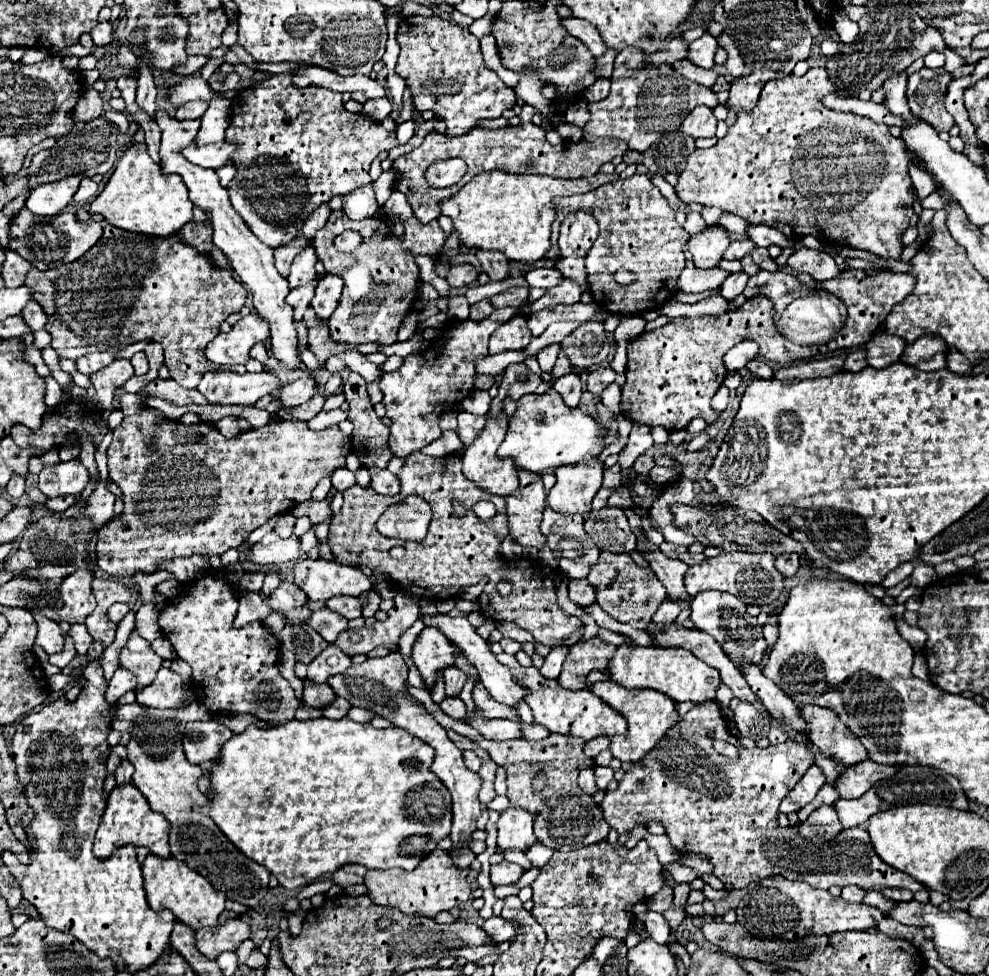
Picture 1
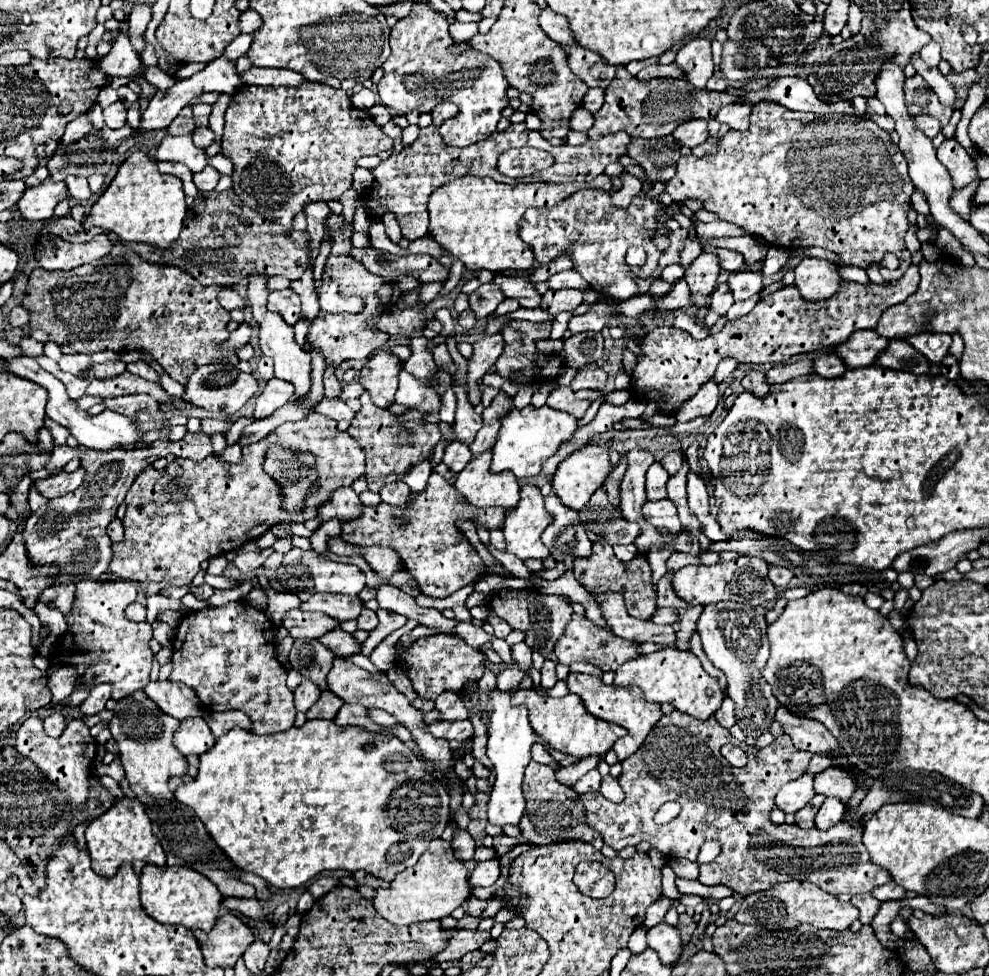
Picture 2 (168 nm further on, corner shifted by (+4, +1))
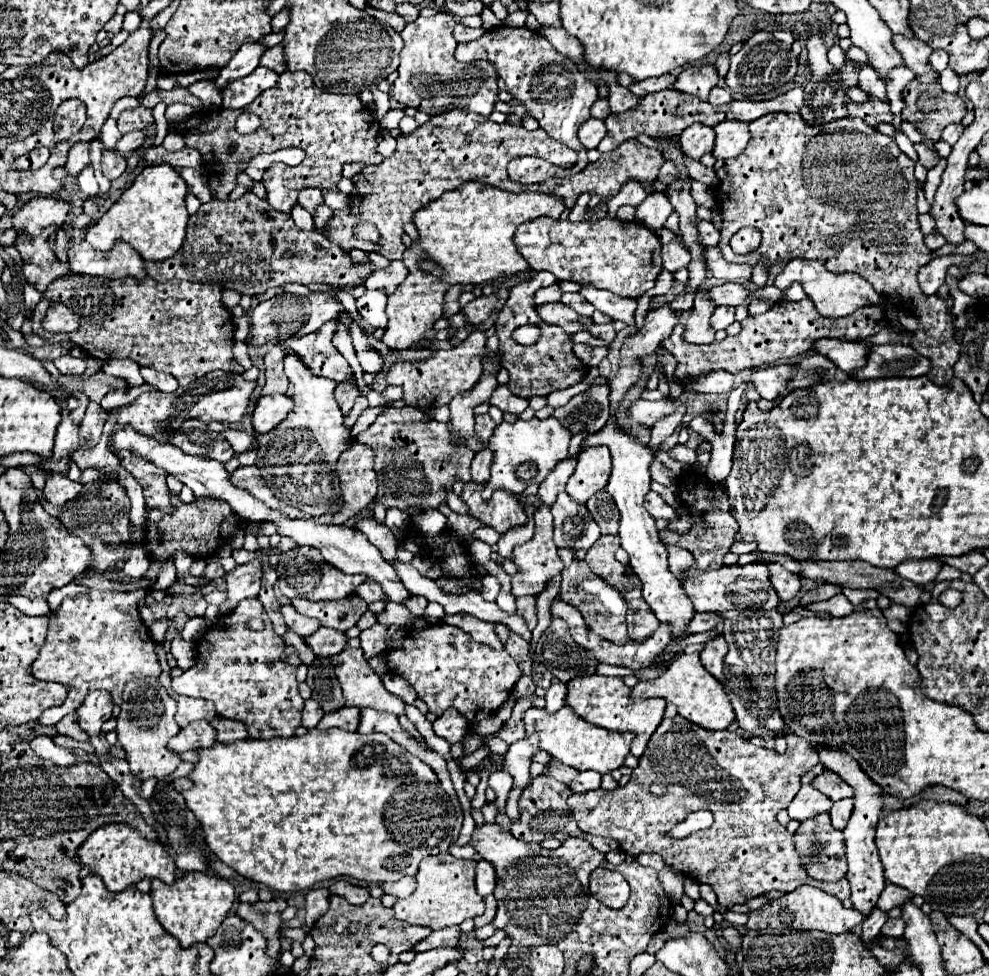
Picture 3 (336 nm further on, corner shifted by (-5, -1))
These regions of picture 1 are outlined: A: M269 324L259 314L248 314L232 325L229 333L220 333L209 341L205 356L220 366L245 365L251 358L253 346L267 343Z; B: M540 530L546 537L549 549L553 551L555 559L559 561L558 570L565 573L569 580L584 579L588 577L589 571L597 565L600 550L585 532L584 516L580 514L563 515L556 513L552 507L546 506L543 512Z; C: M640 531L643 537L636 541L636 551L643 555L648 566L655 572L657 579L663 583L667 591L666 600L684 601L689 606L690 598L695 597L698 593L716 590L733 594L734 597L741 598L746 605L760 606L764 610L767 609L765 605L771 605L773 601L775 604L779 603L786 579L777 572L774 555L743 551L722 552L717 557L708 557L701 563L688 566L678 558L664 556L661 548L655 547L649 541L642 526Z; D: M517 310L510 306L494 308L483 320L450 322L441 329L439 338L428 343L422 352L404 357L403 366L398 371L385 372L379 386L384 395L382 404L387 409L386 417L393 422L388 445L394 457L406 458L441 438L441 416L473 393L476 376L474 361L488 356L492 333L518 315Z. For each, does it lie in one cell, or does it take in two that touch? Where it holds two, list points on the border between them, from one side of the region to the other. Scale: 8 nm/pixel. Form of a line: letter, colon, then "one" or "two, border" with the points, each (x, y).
A: one
B: one
C: two, border (688, 566), (683, 576), (683, 584), (685, 591), (690, 597)
D: one

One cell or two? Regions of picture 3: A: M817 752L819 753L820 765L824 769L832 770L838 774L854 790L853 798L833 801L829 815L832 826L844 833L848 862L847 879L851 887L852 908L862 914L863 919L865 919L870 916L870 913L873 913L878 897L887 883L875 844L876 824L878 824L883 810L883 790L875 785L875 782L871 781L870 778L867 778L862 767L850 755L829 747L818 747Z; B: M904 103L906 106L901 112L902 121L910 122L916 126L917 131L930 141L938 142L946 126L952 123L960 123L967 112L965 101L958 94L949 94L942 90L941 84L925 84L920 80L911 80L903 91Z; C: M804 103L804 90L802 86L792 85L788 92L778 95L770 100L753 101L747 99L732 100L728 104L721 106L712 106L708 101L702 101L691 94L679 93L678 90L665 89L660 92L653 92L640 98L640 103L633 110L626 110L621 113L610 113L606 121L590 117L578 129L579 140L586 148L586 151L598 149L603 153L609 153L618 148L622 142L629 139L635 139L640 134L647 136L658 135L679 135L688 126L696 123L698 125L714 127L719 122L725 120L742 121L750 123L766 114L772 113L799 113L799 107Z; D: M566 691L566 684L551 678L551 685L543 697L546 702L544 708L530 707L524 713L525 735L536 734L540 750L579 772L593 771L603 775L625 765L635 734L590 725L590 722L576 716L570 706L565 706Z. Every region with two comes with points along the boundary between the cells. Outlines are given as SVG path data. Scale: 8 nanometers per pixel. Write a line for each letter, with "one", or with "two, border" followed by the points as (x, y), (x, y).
A: two, border (853, 798), (852, 813), (843, 830)
B: one
C: two, border (605, 121), (605, 134), (596, 146), (597, 148)
D: two, border (564, 704), (553, 713), (548, 713), (542, 708)

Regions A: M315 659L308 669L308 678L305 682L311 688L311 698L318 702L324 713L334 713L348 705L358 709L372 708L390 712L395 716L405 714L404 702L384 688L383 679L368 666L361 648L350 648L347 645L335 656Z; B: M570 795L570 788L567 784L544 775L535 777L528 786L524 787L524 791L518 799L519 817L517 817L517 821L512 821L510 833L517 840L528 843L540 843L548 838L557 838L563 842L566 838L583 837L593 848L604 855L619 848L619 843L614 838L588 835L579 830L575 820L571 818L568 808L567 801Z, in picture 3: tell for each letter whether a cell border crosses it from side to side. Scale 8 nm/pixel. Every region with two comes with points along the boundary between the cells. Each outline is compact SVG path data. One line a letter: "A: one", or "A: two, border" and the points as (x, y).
A: two, border (329, 658), (334, 676), (347, 704)
B: one

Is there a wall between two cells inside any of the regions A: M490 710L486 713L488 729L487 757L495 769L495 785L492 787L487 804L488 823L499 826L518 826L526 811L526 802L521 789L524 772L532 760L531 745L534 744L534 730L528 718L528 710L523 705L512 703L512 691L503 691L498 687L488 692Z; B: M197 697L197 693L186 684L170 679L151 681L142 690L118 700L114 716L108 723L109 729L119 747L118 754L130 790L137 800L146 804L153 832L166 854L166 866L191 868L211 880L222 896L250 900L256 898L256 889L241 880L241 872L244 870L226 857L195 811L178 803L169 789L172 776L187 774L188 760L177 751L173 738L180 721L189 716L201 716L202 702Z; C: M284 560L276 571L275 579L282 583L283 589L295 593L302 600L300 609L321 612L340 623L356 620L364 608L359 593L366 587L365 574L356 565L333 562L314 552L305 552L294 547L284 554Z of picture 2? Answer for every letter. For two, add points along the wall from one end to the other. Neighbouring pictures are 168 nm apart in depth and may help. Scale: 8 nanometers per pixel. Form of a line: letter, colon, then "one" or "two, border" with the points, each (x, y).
A: one
B: two, border (143, 689), (142, 691), (150, 700), (179, 721)
C: two, border (357, 595), (318, 592), (302, 601)

